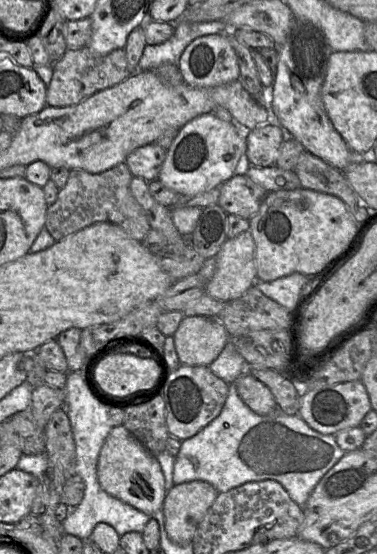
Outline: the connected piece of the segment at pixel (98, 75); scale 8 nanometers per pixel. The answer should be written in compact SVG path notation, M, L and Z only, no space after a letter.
M87 46L67 50L64 56L54 63L53 72L52 80L47 87L46 97L47 105L54 107L78 104L96 92L121 83L134 73L128 64L124 48L100 55Z

